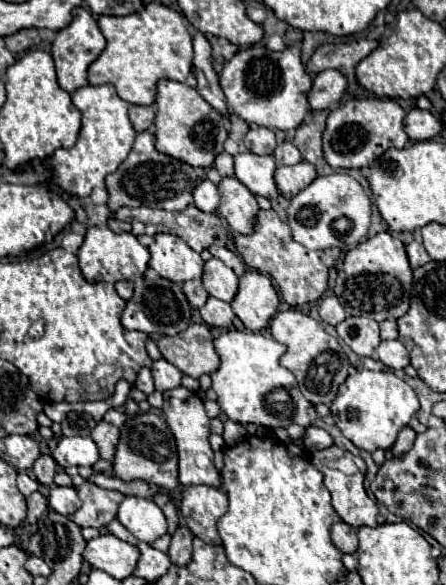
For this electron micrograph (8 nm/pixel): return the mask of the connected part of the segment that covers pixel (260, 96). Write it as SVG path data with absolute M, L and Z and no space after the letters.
M256 43L238 51L220 73L220 87L226 95L228 109L246 123L256 123L272 131L300 127L306 115L312 111L308 105L312 77L308 75L300 57L302 51L294 45L280 53L268 51L264 43Z

